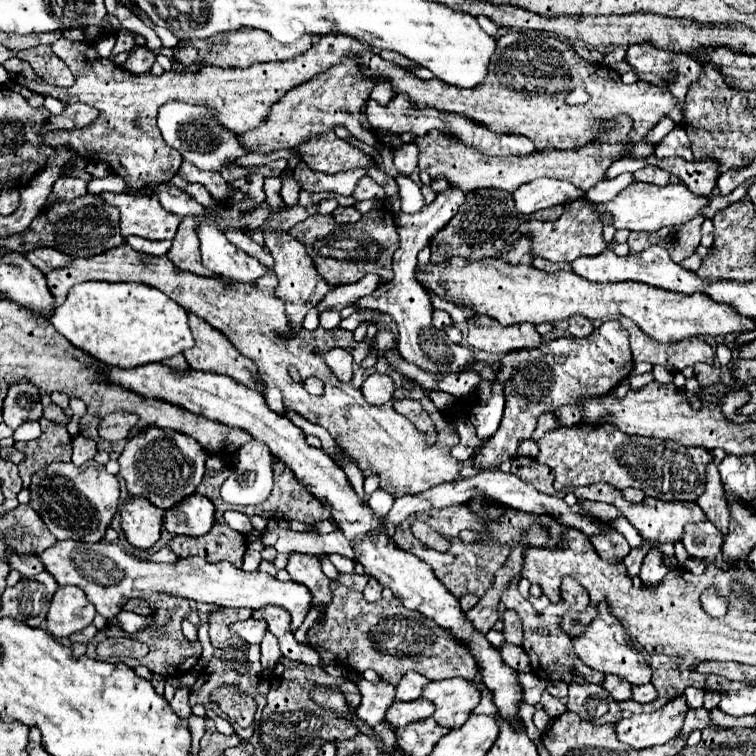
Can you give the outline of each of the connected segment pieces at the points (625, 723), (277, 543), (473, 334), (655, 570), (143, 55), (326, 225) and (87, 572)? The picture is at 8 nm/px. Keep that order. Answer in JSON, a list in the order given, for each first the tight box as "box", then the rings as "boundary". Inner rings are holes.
[{"box":[617,696,687,750],"boundary":[[[677,696],[651,714],[633,714],[627,720],[619,720],[617,736],[621,742],[639,750],[657,744],[667,744],[679,734],[687,712],[687,698]]]},{"box":[259,528,353,560],"boundary":[[[267,528],[261,532],[259,540],[263,546],[273,546],[277,552],[307,552],[307,554],[341,554],[353,560],[353,542],[345,540],[339,530],[331,534],[317,532],[293,532],[285,528]]]},{"box":[469,316,543,354],"boundary":[[[487,316],[469,320],[469,346],[477,350],[505,354],[517,348],[535,348],[539,344],[543,344],[543,336],[533,324],[503,326]]]},{"box":[639,548,669,586],"boundary":[[[653,548],[645,556],[645,560],[643,560],[639,576],[641,576],[641,580],[643,580],[645,586],[655,586],[659,580],[663,580],[663,576],[667,574],[667,570],[669,568],[663,562],[663,552],[659,548]]]},{"box":[123,46,155,74],"boundary":[[[135,46],[131,52],[127,52],[129,58],[123,64],[123,68],[127,68],[129,72],[137,72],[137,74],[145,74],[149,72],[151,64],[155,62],[155,54],[153,50],[149,50],[147,46]]]},{"box":[291,208,399,284],"boundary":[[[373,208],[371,212],[363,214],[359,222],[355,224],[339,224],[335,222],[333,214],[315,214],[305,218],[303,222],[295,224],[291,228],[291,236],[297,240],[303,240],[307,244],[307,252],[315,260],[315,266],[319,268],[319,274],[329,284],[341,284],[341,282],[357,282],[369,272],[375,272],[383,276],[385,282],[391,280],[391,258],[393,258],[393,242],[399,242],[397,226],[393,224],[393,214],[387,208]]]},{"box":[41,540,311,630],"boundary":[[[63,540],[55,546],[47,548],[41,556],[41,562],[45,564],[47,572],[55,576],[57,584],[73,584],[87,592],[87,600],[97,608],[97,612],[111,620],[115,618],[123,604],[131,598],[151,596],[151,594],[173,594],[191,598],[195,602],[209,602],[217,606],[231,606],[231,608],[263,608],[263,606],[281,606],[285,608],[293,622],[295,630],[301,626],[303,618],[307,616],[311,608],[311,592],[305,584],[297,584],[293,580],[281,582],[265,572],[245,572],[235,568],[229,562],[205,562],[199,556],[187,556],[179,558],[175,564],[155,564],[155,562],[143,562],[135,556],[129,556],[123,552],[117,544],[97,542],[97,544],[85,544],[85,542],[71,542]]]}]

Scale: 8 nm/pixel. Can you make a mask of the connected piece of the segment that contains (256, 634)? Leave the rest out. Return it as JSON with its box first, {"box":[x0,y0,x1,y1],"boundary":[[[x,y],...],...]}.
{"box":[229,618,267,644],"boundary":[[[249,618],[249,620],[243,620],[243,622],[235,622],[229,626],[233,634],[241,636],[245,642],[249,644],[259,644],[267,632],[267,622],[265,620],[255,620],[255,618]]]}

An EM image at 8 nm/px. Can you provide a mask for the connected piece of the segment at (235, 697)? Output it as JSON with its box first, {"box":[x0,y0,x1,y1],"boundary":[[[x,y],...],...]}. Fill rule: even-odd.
{"box":[211,686,257,728],"boundary":[[[229,686],[225,688],[217,688],[213,694],[211,694],[221,710],[229,716],[231,722],[239,724],[241,728],[247,728],[253,724],[253,716],[255,716],[255,710],[257,710],[257,704],[251,696],[239,692],[239,690],[233,690]]]}

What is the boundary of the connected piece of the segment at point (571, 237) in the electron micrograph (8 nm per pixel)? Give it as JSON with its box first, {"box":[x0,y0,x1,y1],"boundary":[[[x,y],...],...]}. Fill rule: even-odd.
{"box":[507,198,607,262],"boundary":[[[587,198],[575,200],[565,204],[565,210],[561,214],[559,220],[555,222],[542,222],[540,220],[529,220],[520,225],[519,228],[509,238],[507,238],[507,246],[513,244],[521,234],[526,234],[533,238],[533,254],[547,258],[551,262],[573,262],[579,256],[597,256],[601,254],[607,244],[601,236],[601,222],[597,218],[597,212],[593,208],[593,204]]]}

